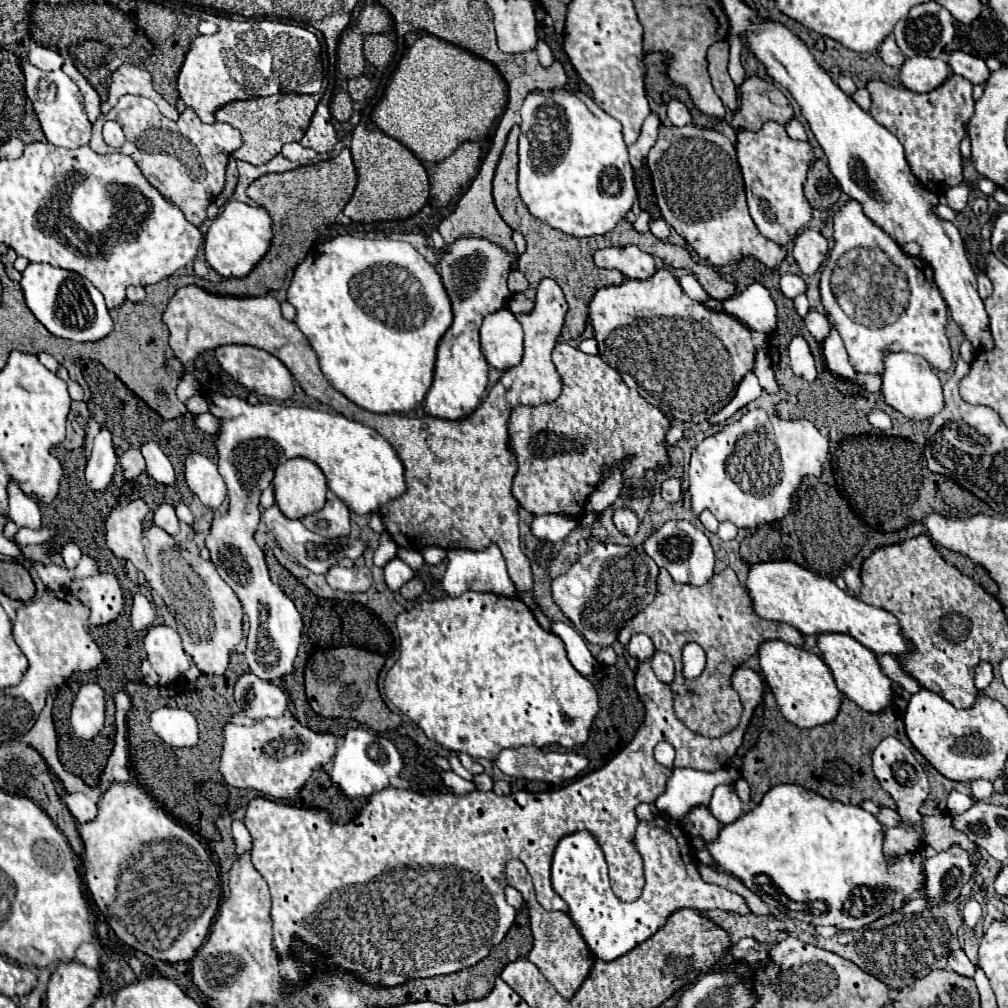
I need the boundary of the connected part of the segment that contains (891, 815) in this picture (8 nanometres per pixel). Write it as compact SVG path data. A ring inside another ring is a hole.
M880 807L876 813L876 819L884 825L884 827L894 827L898 823L898 813L894 809L888 807Z

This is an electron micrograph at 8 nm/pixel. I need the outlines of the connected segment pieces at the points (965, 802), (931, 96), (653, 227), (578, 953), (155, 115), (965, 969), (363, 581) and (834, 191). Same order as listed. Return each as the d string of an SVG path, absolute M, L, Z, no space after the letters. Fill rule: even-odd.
M952 791L947 799L947 807L952 817L960 815L960 813L964 813L964 811L968 811L972 807L972 797L958 791Z
M950 75L940 87L930 93L912 93L896 89L882 81L868 81L866 89L872 97L870 115L898 137L904 145L906 161L918 181L932 193L940 195L946 189L962 183L960 141L966 135L968 121L974 113L972 87L966 77Z
M658 219L658 221L652 221L652 223L650 223L650 233L652 233L656 239L666 241L668 235L670 235L670 227L666 225L664 219Z
M510 861L506 865L506 877L508 877L508 883L522 893L522 897L526 899L526 905L528 905L530 929L534 935L534 945L532 945L532 951L528 953L528 959L544 973L544 977L558 989L560 995L572 997L574 991L586 979L586 975L594 963L594 955L588 951L584 939L580 937L578 929L574 927L574 923L570 921L570 917L566 913L560 913L560 911L548 913L542 909L542 905L536 901L536 891L534 891L532 879L530 879L524 863Z
M124 95L120 97L114 109L110 109L108 113L100 113L98 121L94 123L92 139L90 139L90 147L96 153L120 151L130 155L136 161L136 165L142 169L144 177L164 197L174 201L182 209L186 219L194 225L202 225L202 221L206 219L206 207L224 189L228 157L240 145L242 145L242 133L238 133L238 129L234 129L232 125L226 125L222 121L206 125L190 107L186 107L180 113L178 121L170 121L160 113L154 101L140 95ZM108 119L118 121L124 129L126 143L118 149L108 147L102 139L102 125Z
M962 949L950 953L950 957L948 957L948 967L950 967L954 973L960 973L960 975L964 975L964 977L972 977L972 975L974 975L974 969L976 969Z
M334 565L334 569L330 569L330 573L326 573L326 583L332 589L350 591L350 593L368 591L368 587L372 585L372 573L366 565L354 565L350 569Z
M822 159L814 161L804 183L804 195L812 209L830 209L840 199L840 193L842 189L836 177L830 173L828 165Z

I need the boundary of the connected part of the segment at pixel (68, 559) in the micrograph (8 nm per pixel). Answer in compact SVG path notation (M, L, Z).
M68 541L68 543L62 547L62 561L64 561L64 565L66 565L68 569L74 569L74 567L78 565L80 555L82 555L82 551L80 551L78 545L72 543L72 541Z

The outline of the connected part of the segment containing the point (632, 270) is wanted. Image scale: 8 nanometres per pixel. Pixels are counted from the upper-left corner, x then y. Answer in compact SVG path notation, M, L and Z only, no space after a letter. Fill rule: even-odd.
M636 245L598 249L594 253L594 263L602 269L618 269L630 279L648 279L656 271L654 257L640 251Z

